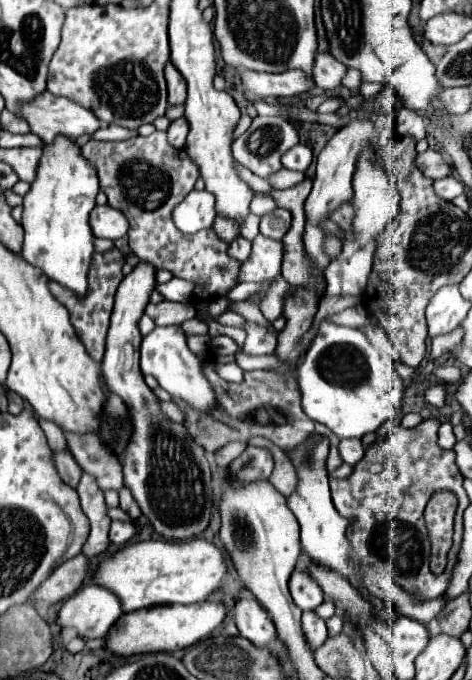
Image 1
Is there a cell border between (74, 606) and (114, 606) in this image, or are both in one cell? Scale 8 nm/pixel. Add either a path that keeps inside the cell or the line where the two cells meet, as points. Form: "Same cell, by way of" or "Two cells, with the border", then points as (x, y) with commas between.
Same cell, by way of (77, 603)

